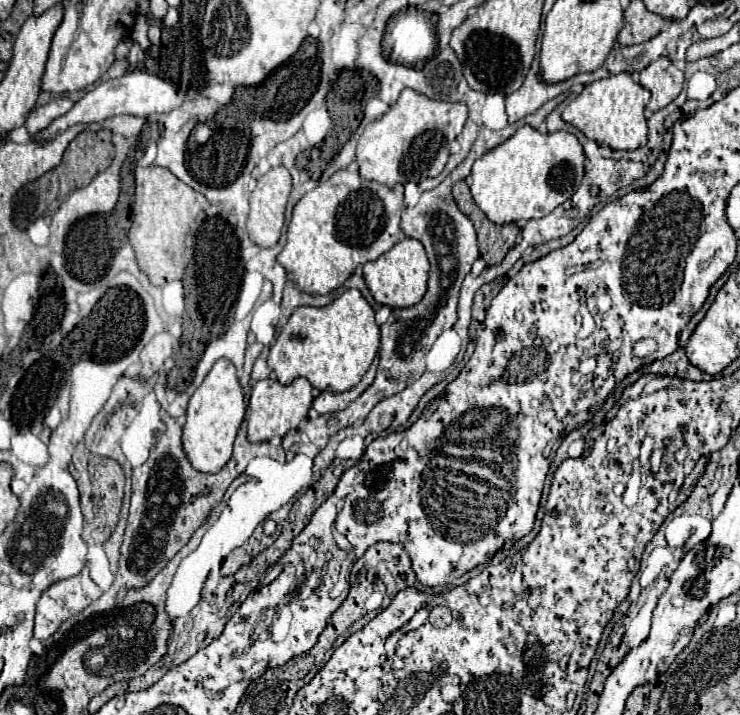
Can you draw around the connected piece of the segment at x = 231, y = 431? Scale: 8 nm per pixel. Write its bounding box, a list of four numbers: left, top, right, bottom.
[183,358,245,474]

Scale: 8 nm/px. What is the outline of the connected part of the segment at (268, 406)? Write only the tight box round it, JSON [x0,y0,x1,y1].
[247,378,313,442]

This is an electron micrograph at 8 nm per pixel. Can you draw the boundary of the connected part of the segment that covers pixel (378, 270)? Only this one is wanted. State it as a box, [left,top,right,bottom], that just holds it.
[363,238,429,308]

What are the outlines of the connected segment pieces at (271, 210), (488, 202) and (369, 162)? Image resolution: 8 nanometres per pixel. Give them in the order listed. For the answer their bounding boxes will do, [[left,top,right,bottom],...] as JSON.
[[247,166,291,248],[471,126,585,224],[357,88,467,186]]

